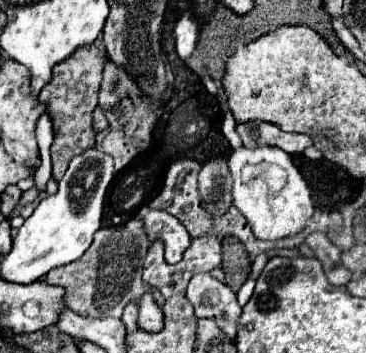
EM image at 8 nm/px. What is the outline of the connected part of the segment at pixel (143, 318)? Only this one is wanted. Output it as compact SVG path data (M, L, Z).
M144 294L138 300L138 324L140 324L140 330L146 330L146 332L160 332L164 328L162 308L156 306L152 294Z

